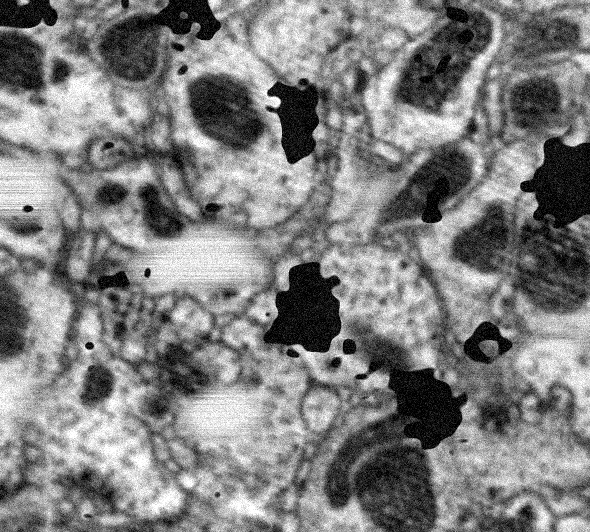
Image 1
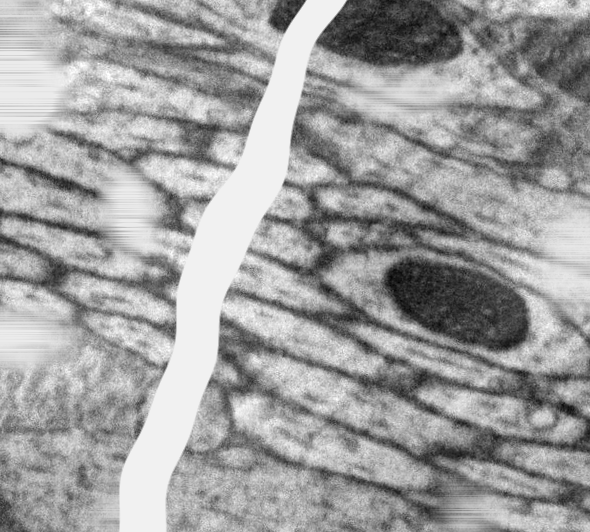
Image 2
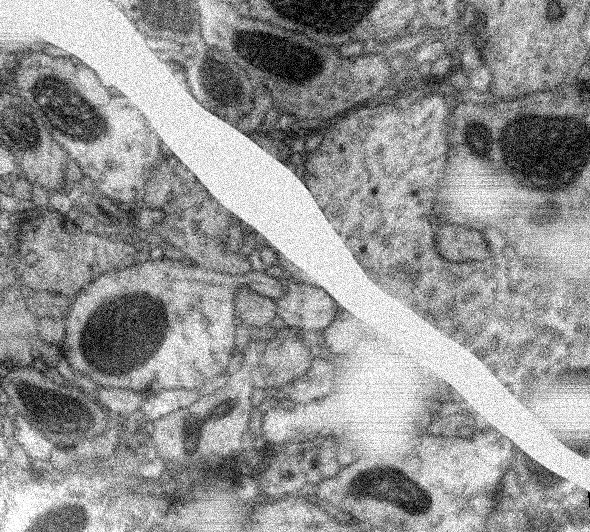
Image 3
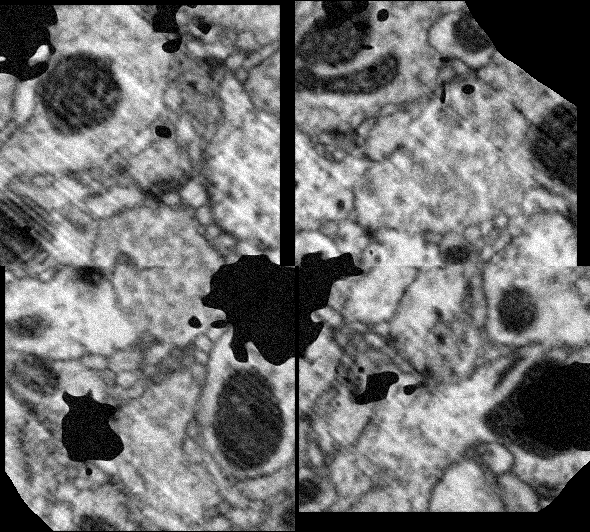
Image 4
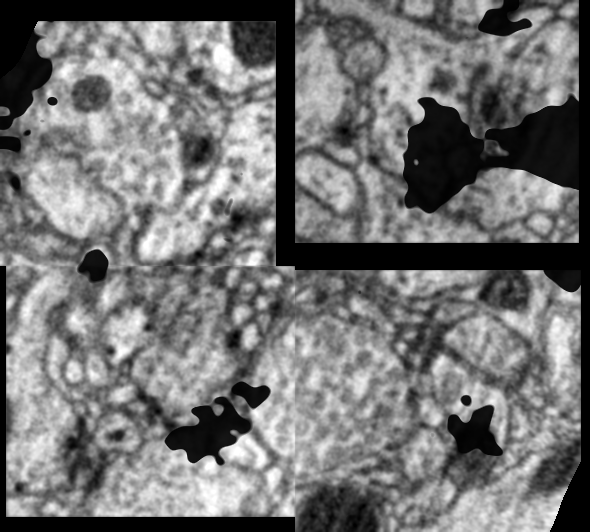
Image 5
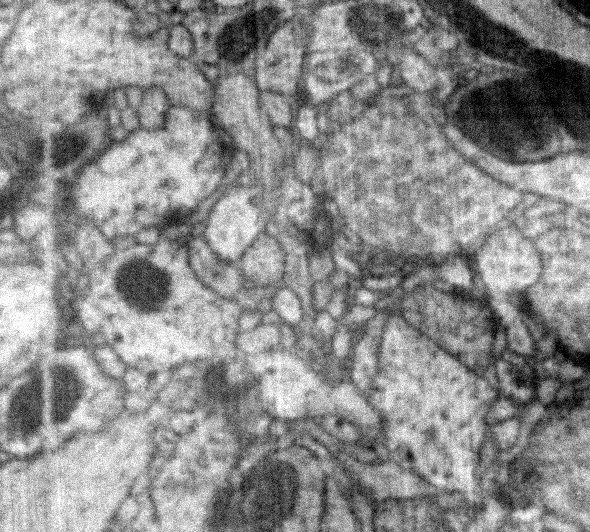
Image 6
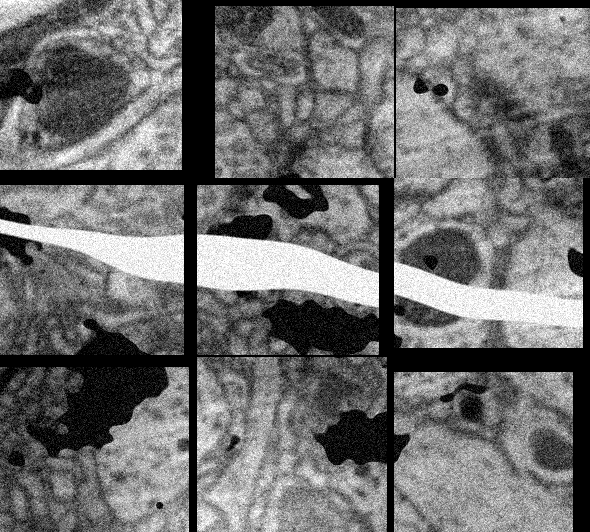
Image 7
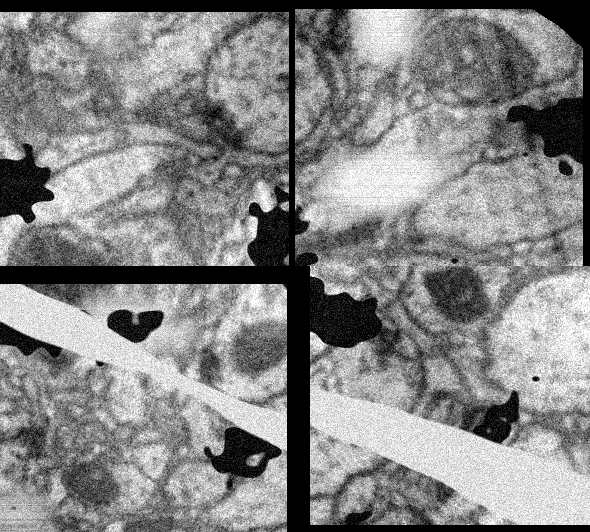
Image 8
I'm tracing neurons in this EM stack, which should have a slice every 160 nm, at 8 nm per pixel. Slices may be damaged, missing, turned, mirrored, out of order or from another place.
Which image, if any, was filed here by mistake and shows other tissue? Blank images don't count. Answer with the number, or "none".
2

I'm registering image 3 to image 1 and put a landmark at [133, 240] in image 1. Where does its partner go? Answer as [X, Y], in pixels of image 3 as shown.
[236, 445]

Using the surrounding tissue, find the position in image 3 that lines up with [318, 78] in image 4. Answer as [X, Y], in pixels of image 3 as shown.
[489, 157]

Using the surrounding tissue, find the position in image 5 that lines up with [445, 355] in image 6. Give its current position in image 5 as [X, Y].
[160, 354]

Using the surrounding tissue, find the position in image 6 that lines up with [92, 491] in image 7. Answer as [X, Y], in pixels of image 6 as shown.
[486, 453]

